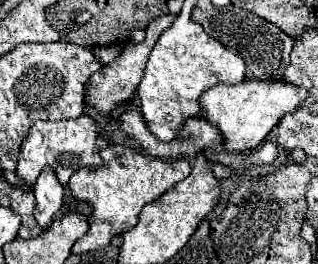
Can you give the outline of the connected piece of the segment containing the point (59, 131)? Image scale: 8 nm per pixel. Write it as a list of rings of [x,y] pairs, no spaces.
[[[81,115],[77,119],[61,119],[57,123],[55,121],[37,121],[29,129],[25,141],[21,143],[17,175],[27,185],[35,185],[41,169],[45,165],[51,165],[57,173],[59,183],[65,187],[73,171],[77,171],[81,167],[99,167],[103,163],[99,149],[97,149],[97,137],[99,137],[97,121],[89,115]]]

